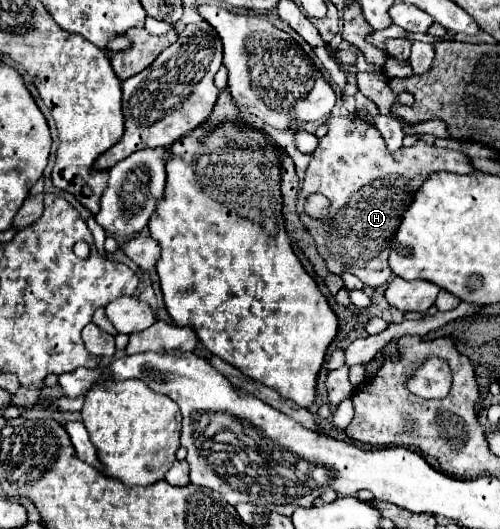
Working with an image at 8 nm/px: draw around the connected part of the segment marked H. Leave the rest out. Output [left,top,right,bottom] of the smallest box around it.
[297,116,477,288]

